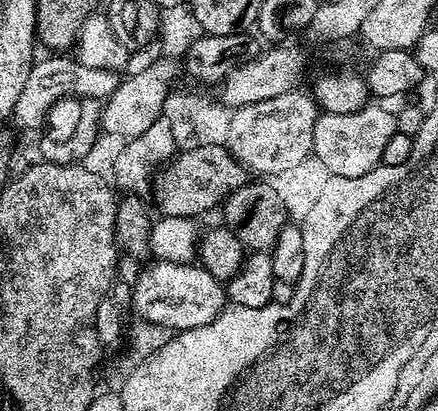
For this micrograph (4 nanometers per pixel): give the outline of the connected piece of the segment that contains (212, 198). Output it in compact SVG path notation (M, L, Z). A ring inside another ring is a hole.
M206 141L201 145L202 147L193 147L190 151L182 150L156 176L155 195L157 191L157 207L162 216L200 217L212 207L220 208L232 191L238 191L250 182L250 172L228 146Z

